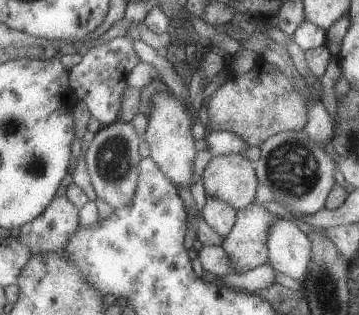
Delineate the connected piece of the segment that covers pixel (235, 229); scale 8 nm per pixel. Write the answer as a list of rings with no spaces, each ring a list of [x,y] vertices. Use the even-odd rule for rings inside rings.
[[[258,201],[235,211],[235,223],[221,244],[228,255],[233,273],[242,274],[267,264],[266,241],[276,219]]]

